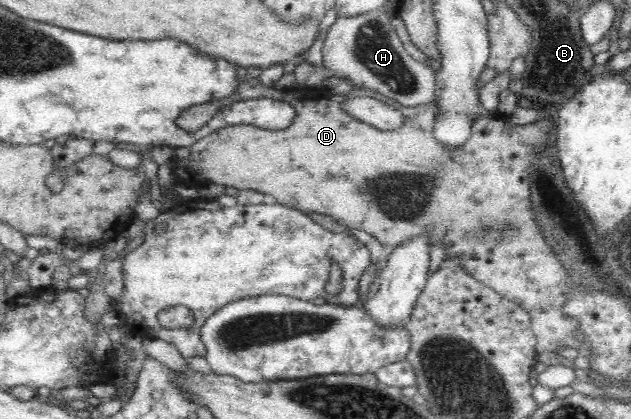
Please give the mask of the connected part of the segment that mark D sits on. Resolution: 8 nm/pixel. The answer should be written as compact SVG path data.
M248 77L244 81L237 85L235 93L231 93L229 97L223 97L223 99L215 99L215 101L209 101L209 103L201 103L201 105L195 105L195 107L189 107L187 111L183 111L177 119L177 125L187 131L197 131L201 129L203 125L207 125L208 121L211 121L211 117L215 113L219 113L223 107L235 103L235 101L243 101L245 99L259 99L259 98L271 98L277 101L289 103L296 108L295 119L291 122L289 127L277 130L268 130L261 127L255 127L253 125L245 125L243 123L239 125L229 125L223 127L223 129L217 129L199 139L197 143L193 143L189 147L189 158L186 160L179 160L179 167L188 173L187 181L185 183L193 184L194 186L201 185L203 183L211 182L217 183L217 185L224 185L226 187L236 187L238 190L255 190L267 195L272 195L277 199L277 203L289 208L298 210L299 212L315 212L332 217L335 221L338 221L341 225L349 227L350 229L360 229L375 236L377 241L390 249L395 249L397 245L401 245L403 241L411 239L411 237L417 237L417 235L430 235L432 237L433 245L442 239L442 244L446 249L446 257L452 257L455 261L460 261L462 266L481 283L484 283L487 287L490 287L493 291L496 291L503 298L509 298L511 302L515 302L517 306L521 306L523 310L529 314L531 320L531 329L536 337L536 352L538 354L546 352L557 352L560 346L566 346L567 348L576 348L581 351L583 348L583 341L578 339L575 333L575 320L573 318L567 318L563 316L561 312L561 305L565 303L565 291L569 287L569 275L566 269L560 262L560 257L557 255L549 243L541 234L539 225L535 223L533 218L533 211L531 211L531 199L529 199L529 161L533 157L533 149L543 149L545 143L547 143L547 135L551 131L551 127L554 127L554 116L546 116L537 120L536 122L526 125L509 125L506 121L507 118L502 116L487 115L475 118L472 130L472 136L454 152L449 152L443 144L437 142L433 138L433 121L435 121L435 113L437 113L437 106L435 101L426 103L417 107L403 107L401 113L404 115L404 123L395 131L381 131L366 122L352 118L343 110L343 101L345 99L351 99L355 95L347 94L334 94L333 97L314 95L310 96L309 91L283 90L279 91L277 88L265 88L259 84L258 78Z

